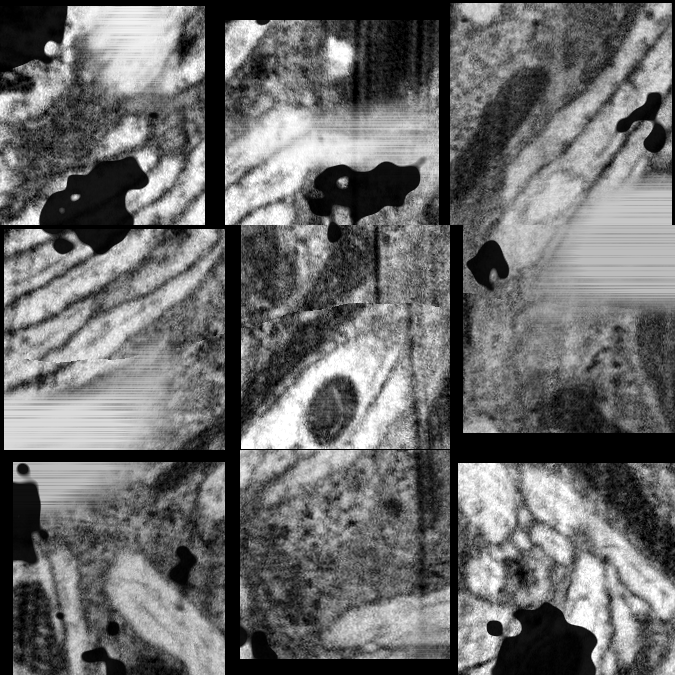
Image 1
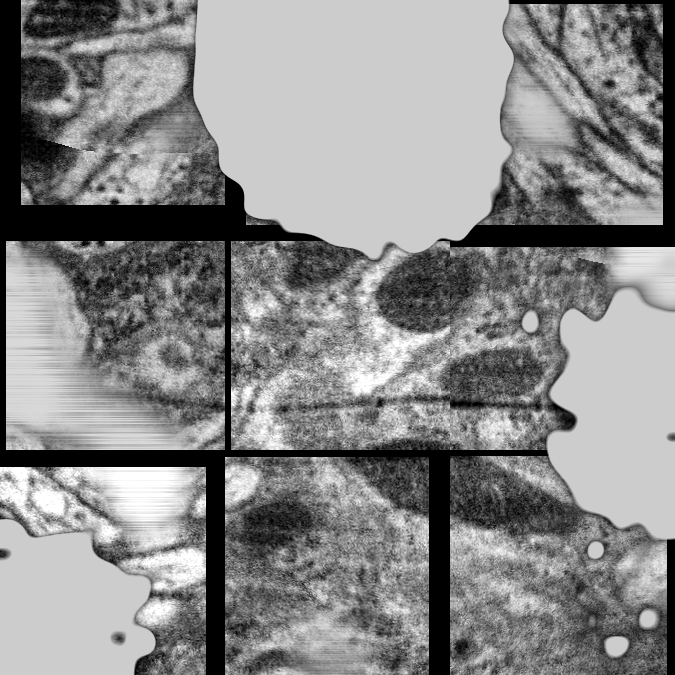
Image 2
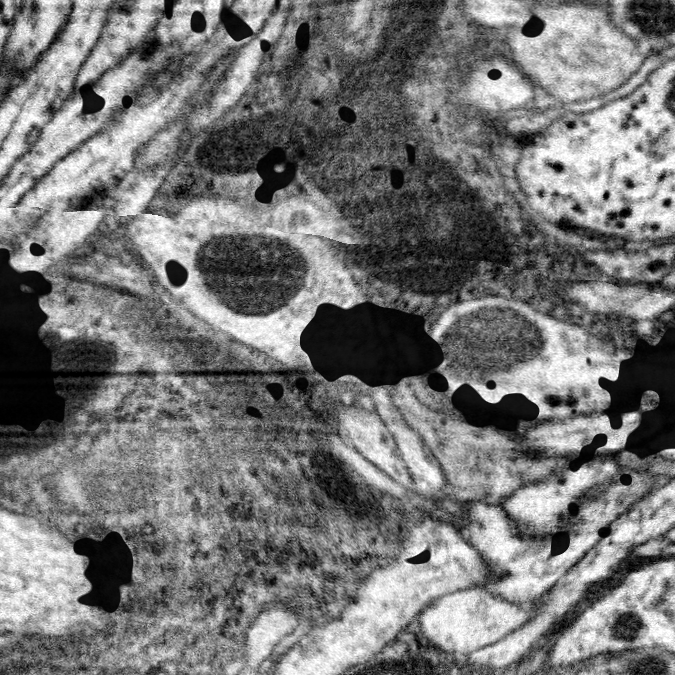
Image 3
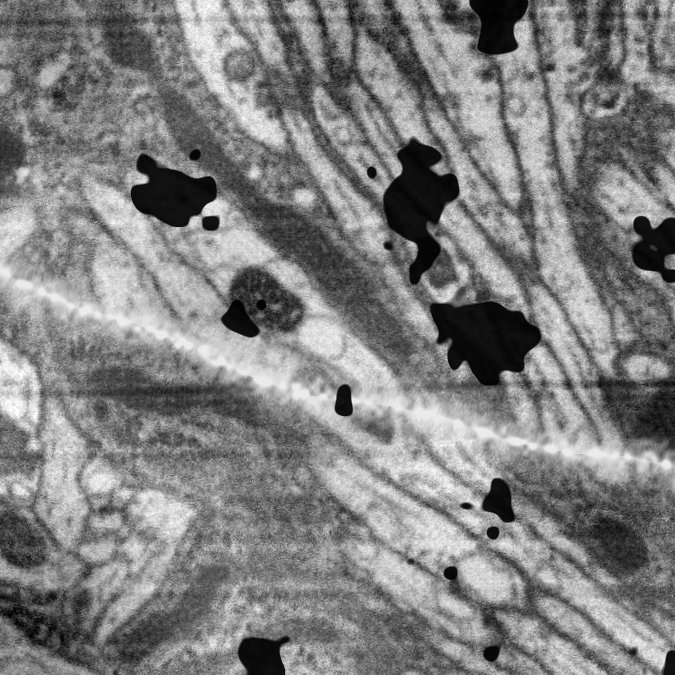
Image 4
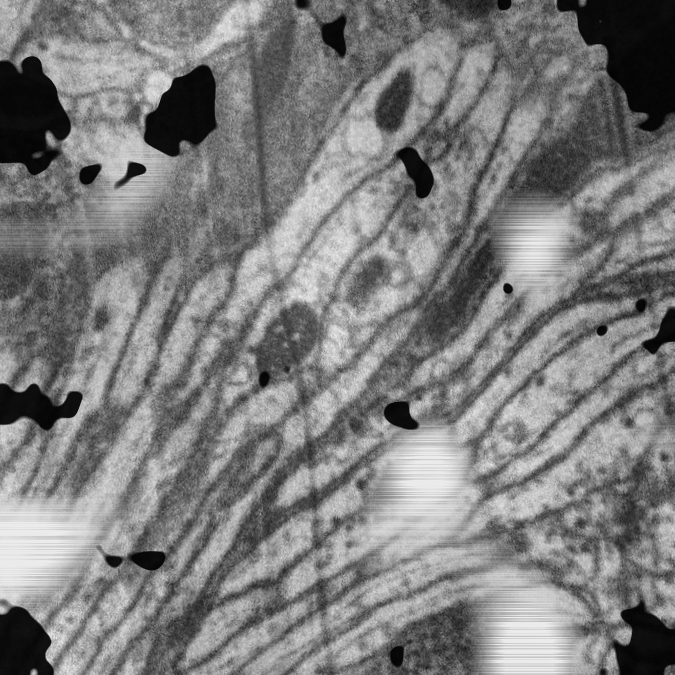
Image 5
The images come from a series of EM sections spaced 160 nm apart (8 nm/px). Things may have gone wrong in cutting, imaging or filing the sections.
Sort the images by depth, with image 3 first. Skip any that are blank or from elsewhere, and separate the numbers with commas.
3, 2, 1, 4, 5

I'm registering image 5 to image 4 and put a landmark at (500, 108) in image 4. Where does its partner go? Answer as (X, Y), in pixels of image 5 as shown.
(595, 481)

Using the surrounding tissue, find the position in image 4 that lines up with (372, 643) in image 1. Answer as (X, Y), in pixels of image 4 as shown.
(33, 348)

